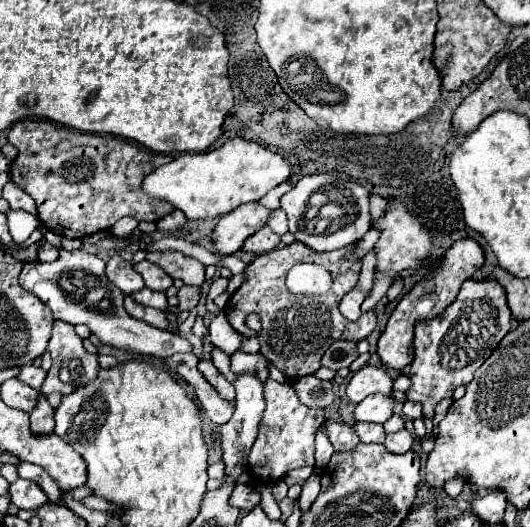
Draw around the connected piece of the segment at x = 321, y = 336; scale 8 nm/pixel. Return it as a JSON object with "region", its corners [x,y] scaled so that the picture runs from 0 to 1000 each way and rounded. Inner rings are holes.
{"region":[[[555,457],[540,469],[498,480],[468,503],[468,510],[464,510],[468,533],[445,556],[438,556],[434,571],[423,583],[423,594],[434,609],[434,617],[460,639],[487,639],[491,670],[517,696],[525,696],[543,719],[566,719],[577,712],[592,712],[604,700],[608,674],[630,647],[638,647],[638,643],[683,647],[709,620],[709,590],[687,594],[675,609],[657,609],[638,590],[645,564],[672,541],[675,522],[679,522],[679,499],[649,495],[649,480],[657,480],[664,469],[668,465],[660,465],[653,472],[623,476],[623,480],[585,480],[585,472],[577,472],[577,465],[562,465],[562,457]],[[558,499],[600,499],[600,503],[615,507],[630,526],[626,548],[611,560],[592,560],[592,564],[551,560],[540,548],[536,529],[540,529],[540,518],[547,514],[547,507]],[[472,594],[491,598],[491,605],[494,605],[491,632],[479,632],[475,624],[464,620],[460,609],[464,609],[464,598],[472,598]]]}

